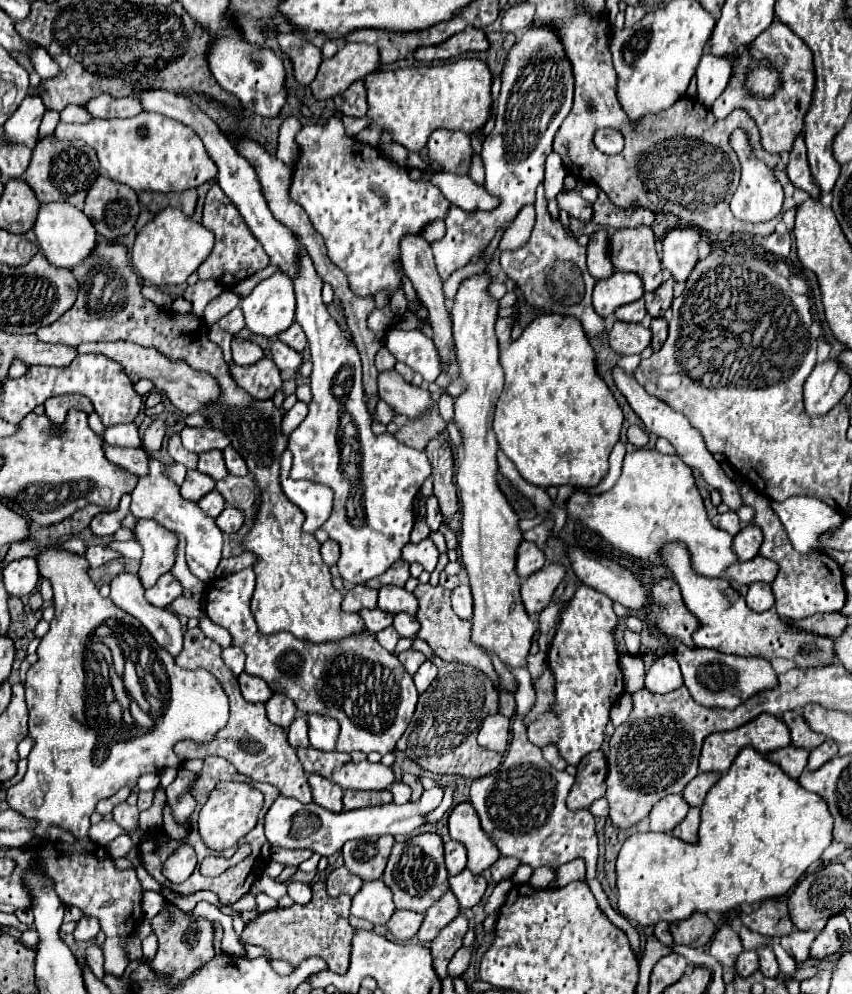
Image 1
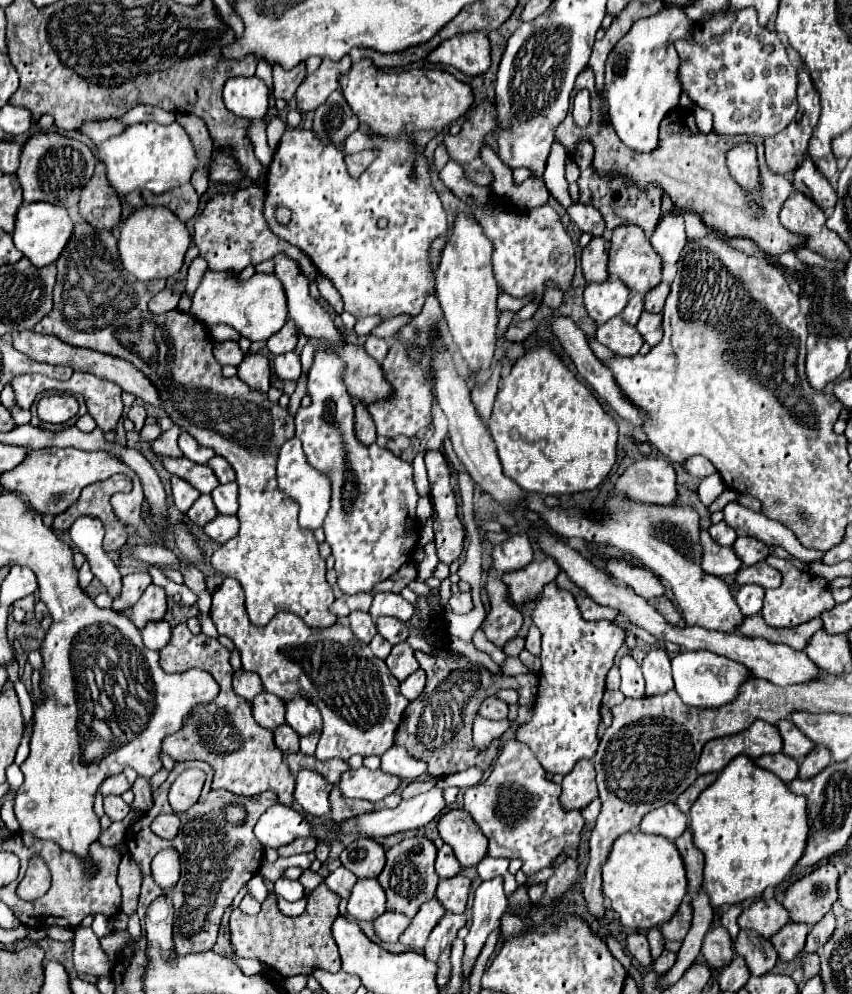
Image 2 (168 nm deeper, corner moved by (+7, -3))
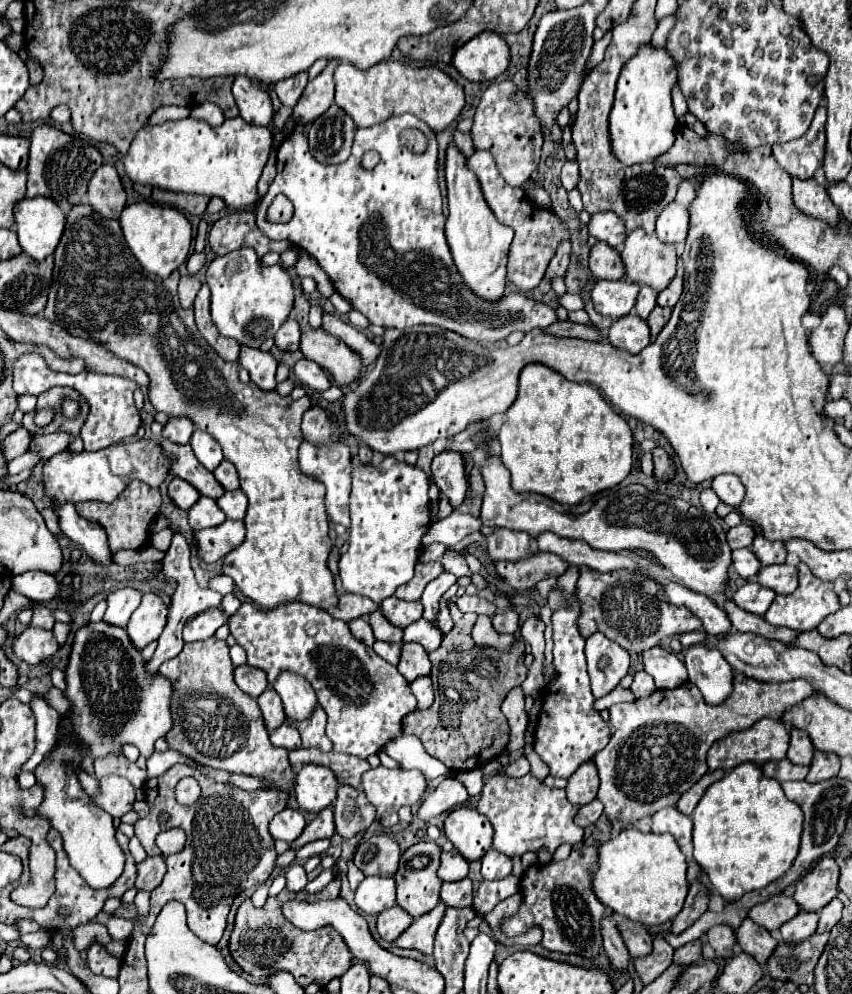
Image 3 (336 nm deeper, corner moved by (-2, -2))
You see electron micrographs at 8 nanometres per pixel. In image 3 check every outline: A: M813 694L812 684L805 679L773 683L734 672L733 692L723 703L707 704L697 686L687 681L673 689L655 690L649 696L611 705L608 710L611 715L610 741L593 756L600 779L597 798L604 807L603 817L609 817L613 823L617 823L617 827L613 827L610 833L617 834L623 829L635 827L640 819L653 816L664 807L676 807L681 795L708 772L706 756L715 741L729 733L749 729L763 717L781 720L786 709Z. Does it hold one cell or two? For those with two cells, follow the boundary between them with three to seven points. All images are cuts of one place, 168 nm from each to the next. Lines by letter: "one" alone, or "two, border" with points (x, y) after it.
A: one

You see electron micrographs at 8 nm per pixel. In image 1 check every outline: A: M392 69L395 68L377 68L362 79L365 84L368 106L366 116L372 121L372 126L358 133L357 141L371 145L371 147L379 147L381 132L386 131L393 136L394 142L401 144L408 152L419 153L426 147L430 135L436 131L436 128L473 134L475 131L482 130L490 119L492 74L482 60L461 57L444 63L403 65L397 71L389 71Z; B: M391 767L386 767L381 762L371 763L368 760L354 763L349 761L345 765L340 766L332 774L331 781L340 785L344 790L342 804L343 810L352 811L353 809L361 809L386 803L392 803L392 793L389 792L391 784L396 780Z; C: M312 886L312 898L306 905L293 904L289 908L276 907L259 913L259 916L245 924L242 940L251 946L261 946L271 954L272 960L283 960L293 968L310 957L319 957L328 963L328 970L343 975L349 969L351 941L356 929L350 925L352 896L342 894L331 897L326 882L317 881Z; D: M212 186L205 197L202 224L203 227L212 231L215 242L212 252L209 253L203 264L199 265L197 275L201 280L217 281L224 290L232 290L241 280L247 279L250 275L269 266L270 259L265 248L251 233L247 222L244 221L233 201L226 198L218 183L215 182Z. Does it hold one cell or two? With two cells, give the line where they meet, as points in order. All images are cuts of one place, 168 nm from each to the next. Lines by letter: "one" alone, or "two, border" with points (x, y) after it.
A: one
B: two, border (344, 790), (366, 789), (388, 790)
C: one
D: one

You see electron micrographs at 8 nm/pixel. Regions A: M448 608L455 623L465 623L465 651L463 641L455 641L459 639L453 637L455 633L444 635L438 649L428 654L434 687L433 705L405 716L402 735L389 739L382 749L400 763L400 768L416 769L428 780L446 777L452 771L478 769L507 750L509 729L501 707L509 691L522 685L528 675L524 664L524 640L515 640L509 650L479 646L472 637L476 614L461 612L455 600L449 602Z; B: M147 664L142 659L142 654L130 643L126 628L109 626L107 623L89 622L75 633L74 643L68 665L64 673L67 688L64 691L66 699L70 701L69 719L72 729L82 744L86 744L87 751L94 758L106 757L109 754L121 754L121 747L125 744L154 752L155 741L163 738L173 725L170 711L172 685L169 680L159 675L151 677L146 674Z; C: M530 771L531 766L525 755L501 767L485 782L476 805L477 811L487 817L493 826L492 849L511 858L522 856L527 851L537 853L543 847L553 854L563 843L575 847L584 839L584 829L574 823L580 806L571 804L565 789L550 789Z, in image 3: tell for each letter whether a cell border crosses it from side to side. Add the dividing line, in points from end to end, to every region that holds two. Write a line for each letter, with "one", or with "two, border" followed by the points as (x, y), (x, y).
A: two, border (402, 734), (416, 736), (429, 754), (438, 758), (452, 770)
B: one
C: two, border (529, 773), (517, 778), (508, 777), (501, 773), (496, 774)

